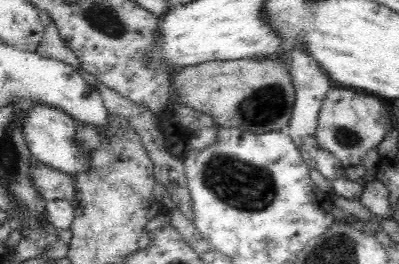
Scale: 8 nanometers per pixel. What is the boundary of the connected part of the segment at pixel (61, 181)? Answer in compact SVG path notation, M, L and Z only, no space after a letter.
M34 163L29 177L47 202L52 199L72 201L76 195L75 178L50 166Z

